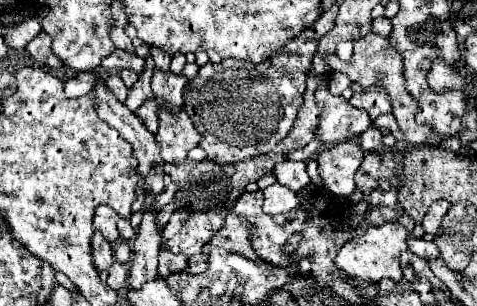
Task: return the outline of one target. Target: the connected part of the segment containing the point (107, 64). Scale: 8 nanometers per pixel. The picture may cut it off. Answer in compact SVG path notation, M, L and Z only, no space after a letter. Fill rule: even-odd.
M115 48L115 52L113 52L111 56L103 58L103 64L101 64L101 66L107 68L107 70L111 70L111 72L119 72L119 70L123 70L123 68L129 68L129 70L133 70L133 72L137 72L137 74L143 74L143 70L145 70L145 60L139 58L139 56L135 56L135 54L125 52L125 50L121 50L121 48Z

